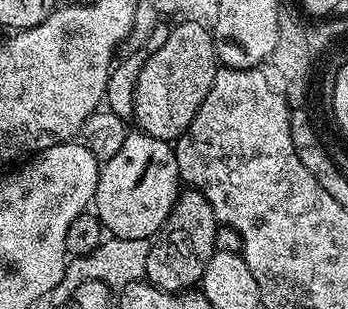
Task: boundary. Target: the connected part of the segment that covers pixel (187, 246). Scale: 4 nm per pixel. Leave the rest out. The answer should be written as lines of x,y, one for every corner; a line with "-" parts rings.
192,188
184,189
178,193
176,201
173,202
172,210
168,214
167,220
162,224
157,234
152,237
149,245
148,258
146,262
146,279
161,290
170,292
181,292
188,289
191,284
200,283
201,276
210,262
211,256
216,253
218,223
214,216
214,210
210,202
203,196
200,190

